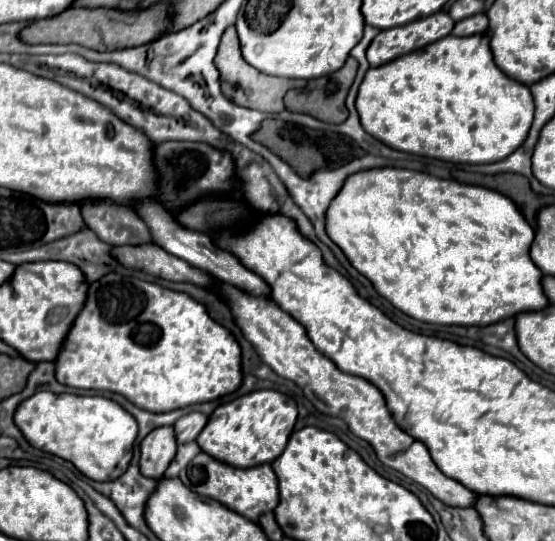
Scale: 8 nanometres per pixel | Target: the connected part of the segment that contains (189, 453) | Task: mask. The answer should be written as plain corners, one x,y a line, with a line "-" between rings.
180,443
178,445
178,455
174,457
174,463
170,463
170,467
166,469
166,475
164,477
176,477
178,471
182,467
186,467
186,463
196,455
200,453
200,447
196,443

